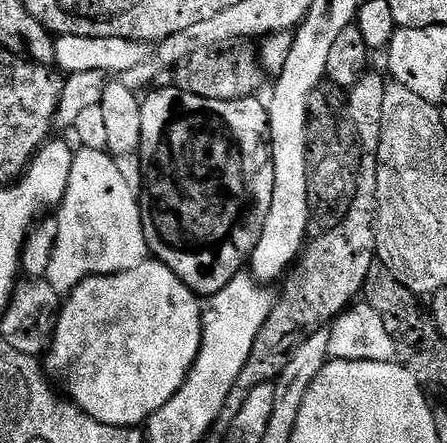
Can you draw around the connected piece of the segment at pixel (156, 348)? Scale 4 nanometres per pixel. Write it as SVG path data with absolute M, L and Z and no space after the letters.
M147 261L143 265L135 265L135 269L127 269L114 275L92 275L79 285L75 285L75 289L64 296L61 311L57 314L57 328L53 334L53 344L49 347L43 366L55 380L56 386L72 402L76 403L79 409L83 409L83 413L95 417L95 421L116 427L136 427L148 421L159 409L163 409L163 405L167 405L167 401L171 401L171 397L175 397L175 393L179 393L201 348L202 310L202 300L194 295L191 288L183 285L183 281L179 281L179 277L175 277L175 273L171 273L171 269L167 269L167 265L156 261Z

